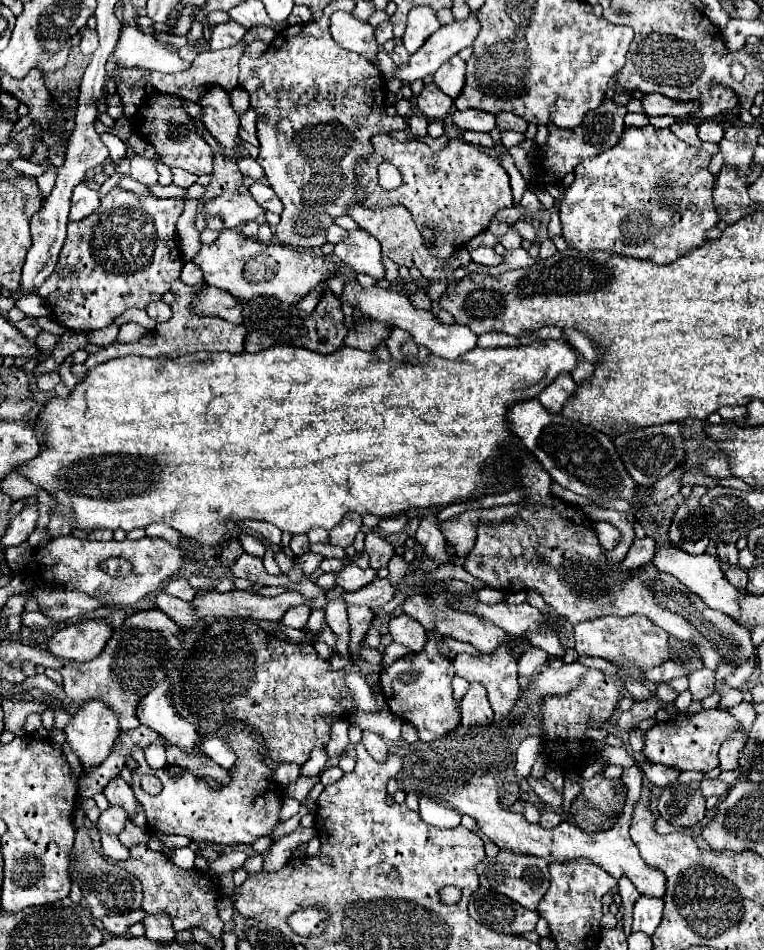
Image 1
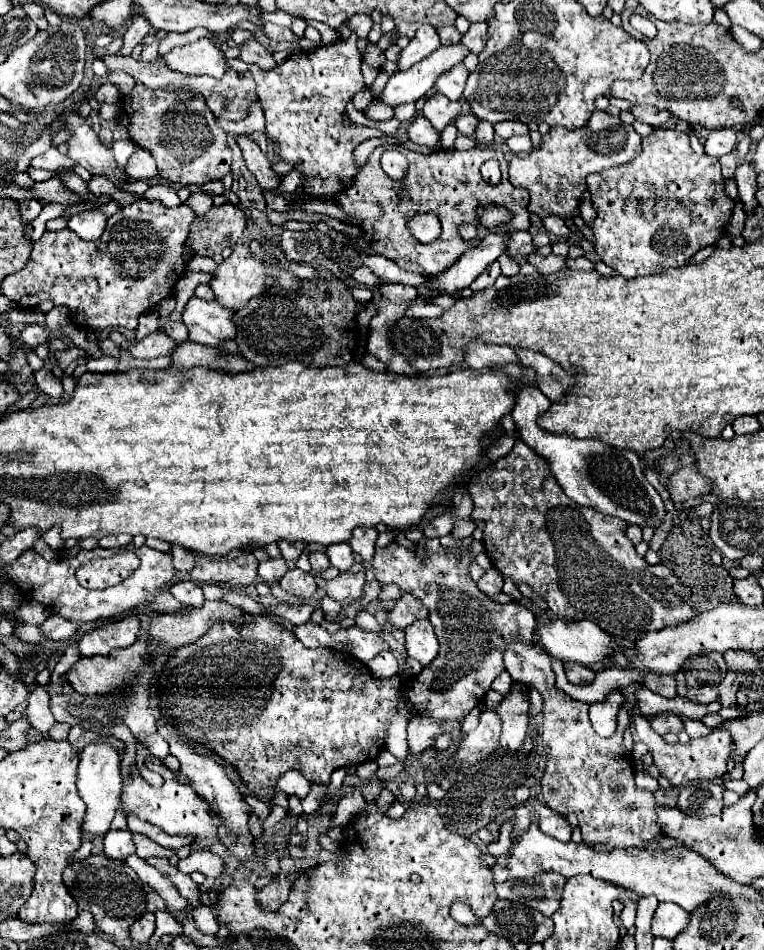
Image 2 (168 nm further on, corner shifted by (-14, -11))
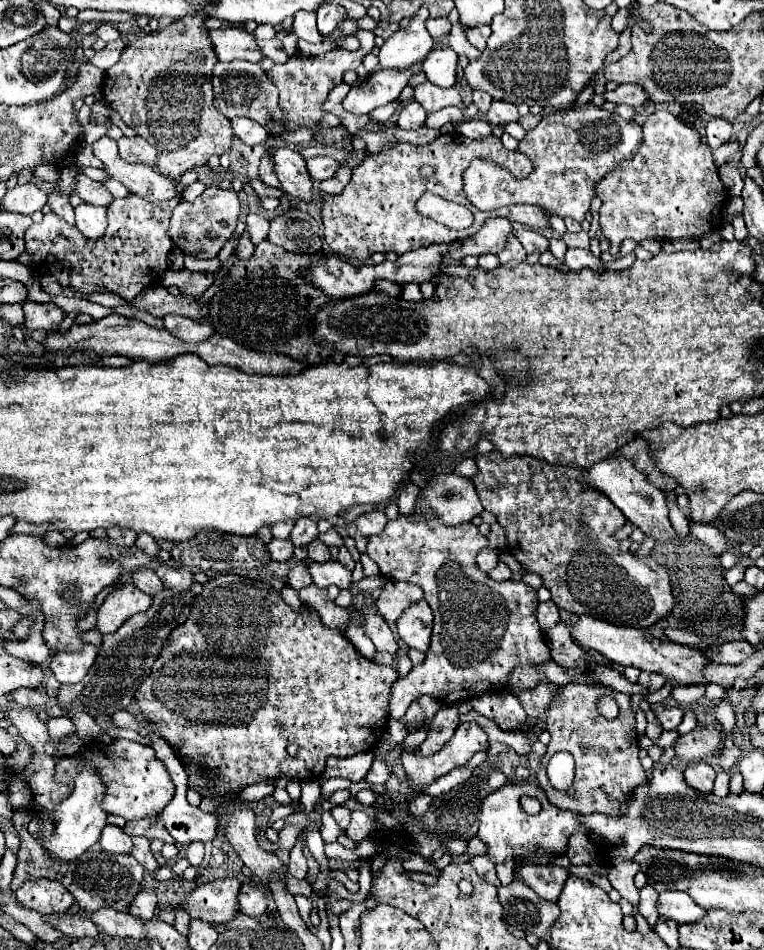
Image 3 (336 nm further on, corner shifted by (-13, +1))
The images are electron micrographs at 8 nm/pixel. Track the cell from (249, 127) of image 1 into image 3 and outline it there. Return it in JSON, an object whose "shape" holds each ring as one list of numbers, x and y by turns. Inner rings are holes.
{"shape":[[236,117,232,121,232,127,234,127,234,135,246,145,264,145,268,139,266,129,260,123,246,117]]}

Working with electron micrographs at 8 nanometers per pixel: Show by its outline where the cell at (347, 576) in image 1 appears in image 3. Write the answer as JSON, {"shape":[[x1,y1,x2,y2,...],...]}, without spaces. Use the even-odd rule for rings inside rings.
{"shape":[[328,561,328,563,310,563,308,565,308,573,312,575,312,581,318,587,330,587,330,585,338,585,340,589,348,589,352,579,350,579,350,571,346,571,346,567,342,567,336,561]]}

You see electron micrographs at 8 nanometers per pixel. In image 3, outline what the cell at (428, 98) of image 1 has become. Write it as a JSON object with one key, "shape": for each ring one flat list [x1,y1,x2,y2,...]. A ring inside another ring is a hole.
{"shape":[[424,81,422,85,414,87,414,99,430,113,430,111,440,111,442,107,448,105,460,105,460,93,456,91,456,87,448,87,442,89,430,81]]}

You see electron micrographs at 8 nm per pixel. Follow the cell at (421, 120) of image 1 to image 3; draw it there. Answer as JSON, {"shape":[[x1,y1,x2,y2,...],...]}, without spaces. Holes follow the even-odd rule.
{"shape":[[408,101,402,105,402,111,398,115,398,127,402,129,420,129,422,119,426,119,424,107,418,105,418,101]]}

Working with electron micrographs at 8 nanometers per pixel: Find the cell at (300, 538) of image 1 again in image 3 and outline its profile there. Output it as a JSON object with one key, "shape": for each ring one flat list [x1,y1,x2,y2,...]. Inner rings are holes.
{"shape":[[316,539,316,541,312,541,312,543,308,545,308,557,310,557,312,561,318,561,318,563,332,561,332,555,330,555,328,547,326,547,320,539]]}

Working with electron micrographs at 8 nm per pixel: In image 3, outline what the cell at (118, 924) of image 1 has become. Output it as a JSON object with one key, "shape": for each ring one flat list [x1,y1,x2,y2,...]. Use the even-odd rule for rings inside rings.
{"shape":[[142,889,134,897,134,901,130,903,130,909,128,911,132,915,138,915,140,919,152,919,154,917,154,911,156,911,156,905,158,905,158,901,156,901,154,889]]}

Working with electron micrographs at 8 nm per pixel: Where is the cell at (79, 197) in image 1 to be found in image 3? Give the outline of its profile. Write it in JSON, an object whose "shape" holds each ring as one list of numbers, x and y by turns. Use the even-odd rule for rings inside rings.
{"shape":[[82,203,74,211,76,211,76,229,86,239,102,239,102,235,106,233,106,227,108,227,106,207]]}

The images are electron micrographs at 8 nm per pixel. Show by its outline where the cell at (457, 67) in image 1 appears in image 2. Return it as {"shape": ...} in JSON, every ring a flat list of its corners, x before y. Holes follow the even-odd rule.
{"shape":[[463,63,455,65,455,69,447,71,443,77,439,77,435,81,435,89,441,91,445,97,449,97,451,101,459,101,465,89,465,81,469,77,469,71,465,69]]}

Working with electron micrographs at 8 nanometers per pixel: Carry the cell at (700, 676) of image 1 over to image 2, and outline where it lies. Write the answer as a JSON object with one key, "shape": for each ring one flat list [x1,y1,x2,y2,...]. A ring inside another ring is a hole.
{"shape":[[729,671,727,673,727,677,719,683,719,701,721,701,721,705,723,707,731,707,731,705,735,705,735,693,739,691,739,683,741,683,741,675,737,675,737,673,733,673,733,671]]}

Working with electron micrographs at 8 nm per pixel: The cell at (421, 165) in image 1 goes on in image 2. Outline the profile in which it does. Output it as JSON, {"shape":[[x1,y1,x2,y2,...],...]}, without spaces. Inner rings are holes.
{"shape":[[379,145,371,155,369,161,365,163,365,167,359,169,355,183,343,191,343,195,339,197,339,205,343,207,343,211,355,215,361,221,361,237,353,239,349,235,337,233,333,237,335,243,335,255,341,263,341,269,349,275,353,271,353,267,349,267,343,259,341,253,343,249,349,249,355,255,385,255,389,259,393,259,401,269,405,271,415,271,421,273,425,277,437,277,443,271,447,271,451,265,457,263,457,259,469,251,475,249,485,235,489,233,497,233,497,231,523,231,529,229,529,191,523,187,513,187,509,183,507,177,507,161,503,159,501,151,495,149,467,149,467,151,457,151,457,149,439,149,431,155,423,155,423,153,415,153,409,151,405,147,399,145,399,151,407,157,409,161,409,171,403,179,403,183,395,183,393,179,389,179,385,175,385,171,381,169,379,157,383,153,383,145],[487,159,497,159,503,171,503,179,499,185,489,185,481,173,479,167,487,161],[397,193,403,193,403,197,399,199],[489,205,501,205,511,213,511,219,499,227,487,229,483,223,479,223,477,217,477,209,479,207,489,207],[421,213,433,213,439,217,441,221,441,235,439,239,435,239,433,243,419,243,411,231,407,229,407,223],[461,223,473,223,479,229,477,239,471,241,463,241,457,233,457,227],[423,247,427,247,427,255,423,253]]}

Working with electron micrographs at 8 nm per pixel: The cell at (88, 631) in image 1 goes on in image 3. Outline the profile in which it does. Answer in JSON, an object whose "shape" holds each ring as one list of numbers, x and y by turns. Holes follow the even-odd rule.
{"shape":[[124,583,114,589,98,609,96,629,100,633,114,633,126,619,144,613,152,605,152,597,142,593,134,583]]}

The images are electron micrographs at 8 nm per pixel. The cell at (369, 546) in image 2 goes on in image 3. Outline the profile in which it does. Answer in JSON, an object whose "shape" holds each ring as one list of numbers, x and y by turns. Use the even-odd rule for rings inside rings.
{"shape":[[374,509,372,513,360,515,354,523,356,523,356,527,358,527,358,531,360,531,362,535,370,537,370,535,378,535,378,533,386,527,388,519,386,519,386,515,384,515,382,509]]}

